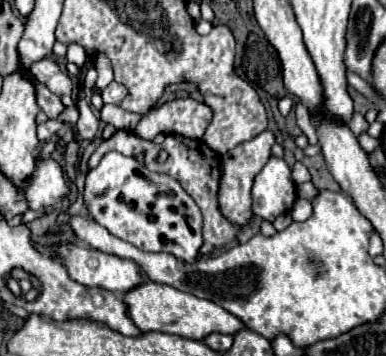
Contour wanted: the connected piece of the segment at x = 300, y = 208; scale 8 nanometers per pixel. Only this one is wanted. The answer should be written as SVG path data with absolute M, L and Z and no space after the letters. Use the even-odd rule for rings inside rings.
M297 198L297 200L295 200L295 206L293 206L293 210L291 210L291 218L293 218L295 222L303 222L303 220L307 220L307 218L311 216L311 212L313 212L311 202L309 202L309 200L303 200L303 198Z

